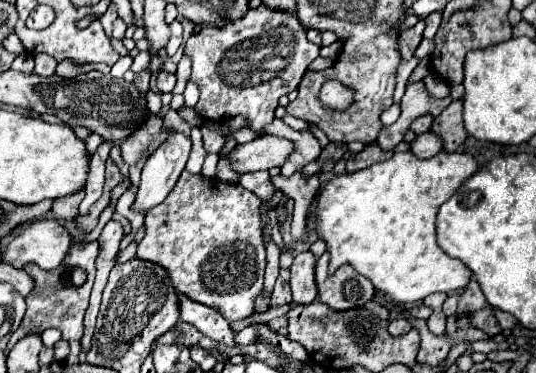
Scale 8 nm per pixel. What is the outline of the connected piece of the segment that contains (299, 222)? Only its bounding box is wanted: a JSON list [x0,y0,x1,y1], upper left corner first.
[272,172,319,238]

